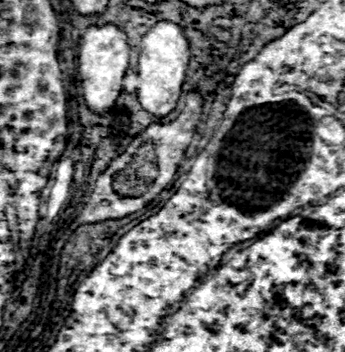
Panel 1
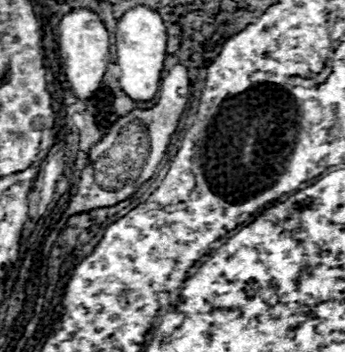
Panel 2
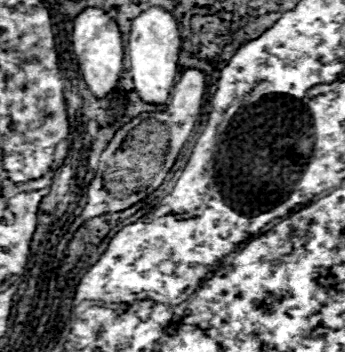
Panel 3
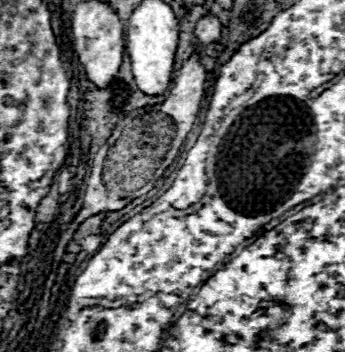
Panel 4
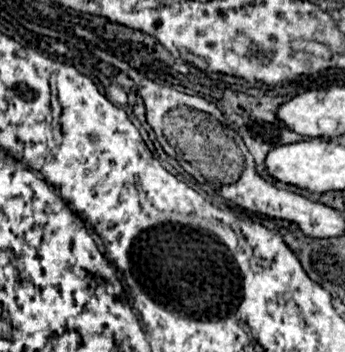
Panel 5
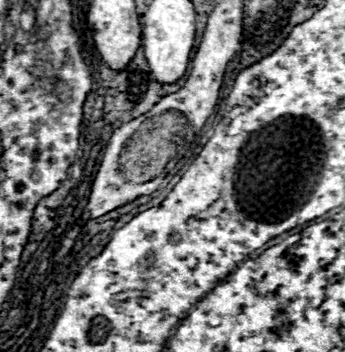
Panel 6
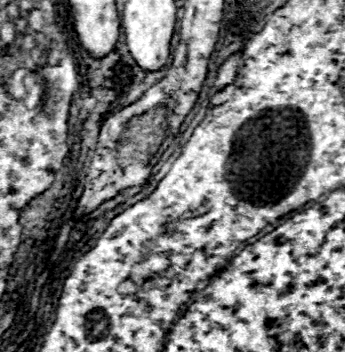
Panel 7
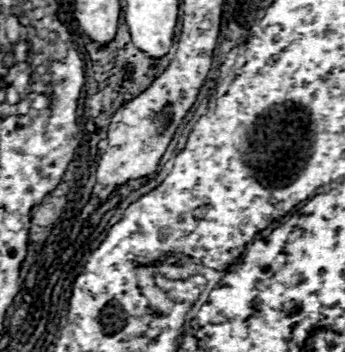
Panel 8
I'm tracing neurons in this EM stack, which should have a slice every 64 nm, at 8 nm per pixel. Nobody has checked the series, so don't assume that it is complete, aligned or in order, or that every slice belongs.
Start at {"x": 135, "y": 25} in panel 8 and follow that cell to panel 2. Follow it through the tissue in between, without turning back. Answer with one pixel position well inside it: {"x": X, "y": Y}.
{"x": 141, "y": 34}

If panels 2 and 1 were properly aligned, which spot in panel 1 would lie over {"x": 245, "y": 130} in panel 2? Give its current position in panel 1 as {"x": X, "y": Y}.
{"x": 260, "y": 144}

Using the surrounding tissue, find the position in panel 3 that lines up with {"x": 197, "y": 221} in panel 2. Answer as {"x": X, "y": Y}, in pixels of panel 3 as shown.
{"x": 209, "y": 231}

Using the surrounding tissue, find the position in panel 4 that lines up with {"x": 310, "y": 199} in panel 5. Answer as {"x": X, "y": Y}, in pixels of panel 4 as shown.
{"x": 185, "y": 37}

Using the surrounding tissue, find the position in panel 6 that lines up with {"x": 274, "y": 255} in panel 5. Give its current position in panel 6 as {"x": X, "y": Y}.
{"x": 260, "y": 81}

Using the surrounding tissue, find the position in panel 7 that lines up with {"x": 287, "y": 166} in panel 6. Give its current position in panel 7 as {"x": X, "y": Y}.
{"x": 276, "y": 153}

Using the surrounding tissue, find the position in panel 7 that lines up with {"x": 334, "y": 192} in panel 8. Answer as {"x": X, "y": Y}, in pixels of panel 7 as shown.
{"x": 323, "y": 206}

